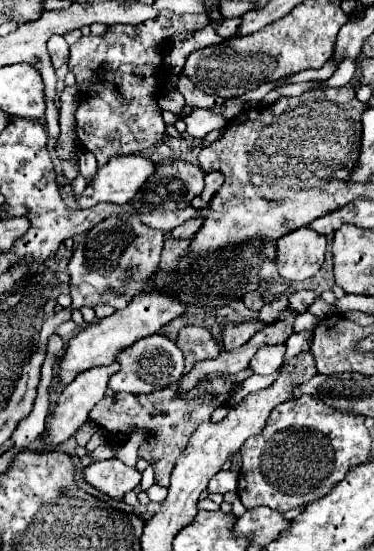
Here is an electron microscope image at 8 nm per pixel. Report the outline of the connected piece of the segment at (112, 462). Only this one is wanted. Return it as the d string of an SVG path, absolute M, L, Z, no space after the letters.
M113 457L107 461L95 461L83 469L83 479L111 499L121 501L127 491L133 491L139 485L141 473L135 467L127 467Z

